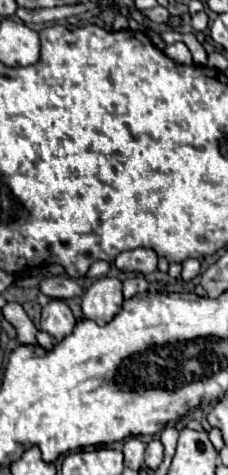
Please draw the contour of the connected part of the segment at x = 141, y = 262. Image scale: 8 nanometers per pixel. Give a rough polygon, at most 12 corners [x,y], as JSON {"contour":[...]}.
{"contour":[[151,249],[123,251],[115,267],[123,273],[153,273],[157,253]]}

